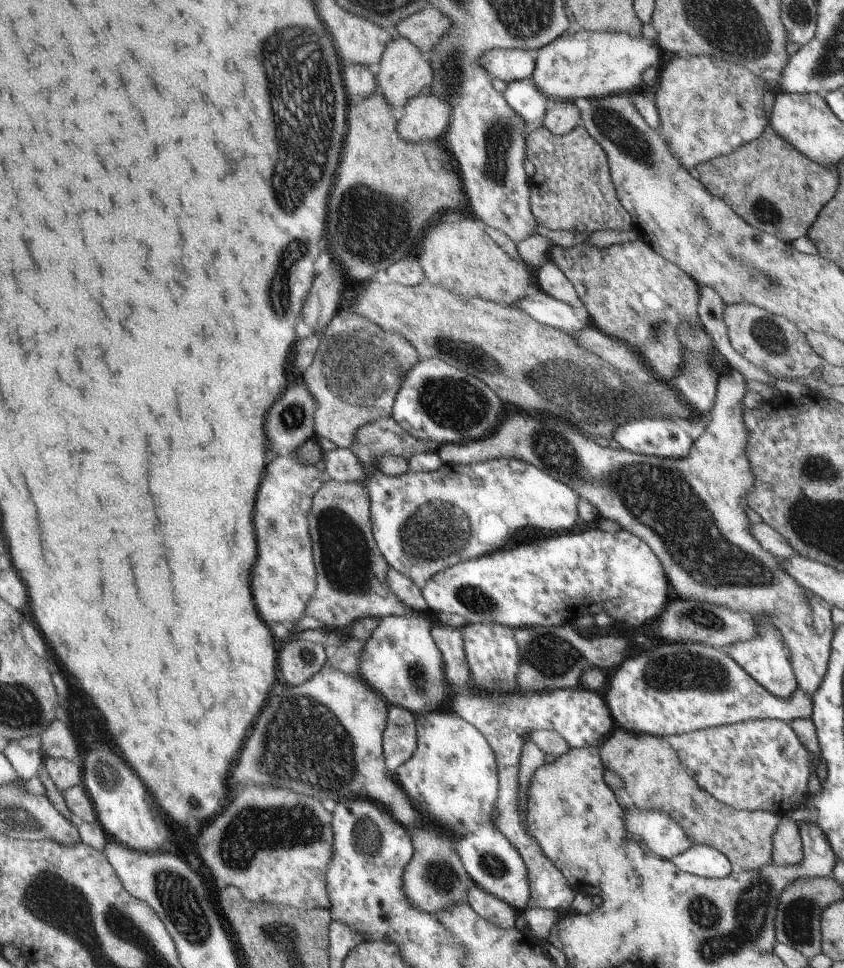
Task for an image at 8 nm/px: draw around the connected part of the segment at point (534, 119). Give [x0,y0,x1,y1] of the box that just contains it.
[502,78,550,126]

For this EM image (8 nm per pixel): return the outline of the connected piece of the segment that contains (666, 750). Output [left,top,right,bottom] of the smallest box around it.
[598,729,782,871]

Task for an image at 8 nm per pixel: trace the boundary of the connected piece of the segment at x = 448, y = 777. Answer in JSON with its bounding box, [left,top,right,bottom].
[396,711,532,913]

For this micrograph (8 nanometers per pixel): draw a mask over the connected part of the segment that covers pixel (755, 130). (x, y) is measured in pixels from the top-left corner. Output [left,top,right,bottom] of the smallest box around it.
[655,55,778,169]

